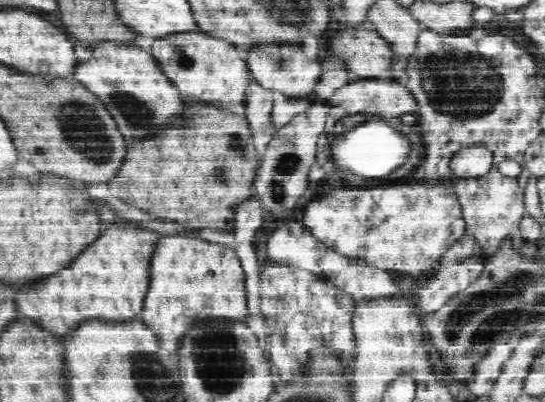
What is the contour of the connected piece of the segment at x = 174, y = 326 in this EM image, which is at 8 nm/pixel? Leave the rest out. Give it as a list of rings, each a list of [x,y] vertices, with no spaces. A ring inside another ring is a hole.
[[[163,237],[153,255],[153,281],[141,317],[157,335],[159,345],[168,351],[181,347],[183,335],[192,331],[197,321],[235,319],[245,323],[247,295],[241,259],[233,249],[223,245],[193,241],[189,237]]]

